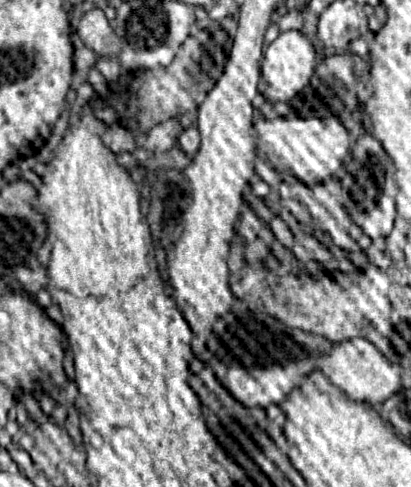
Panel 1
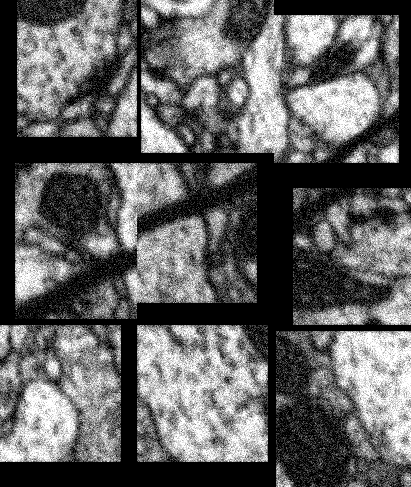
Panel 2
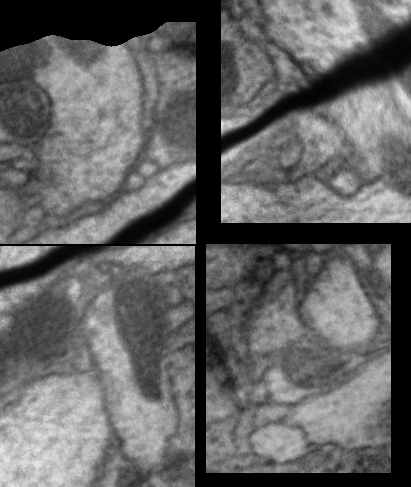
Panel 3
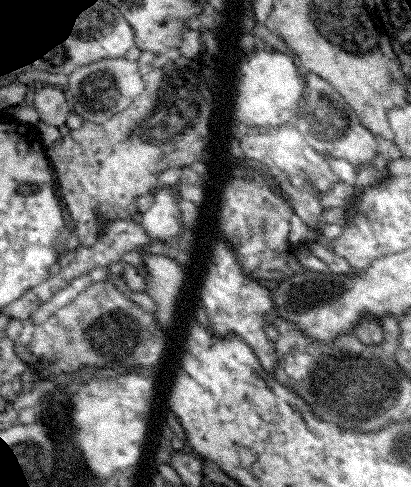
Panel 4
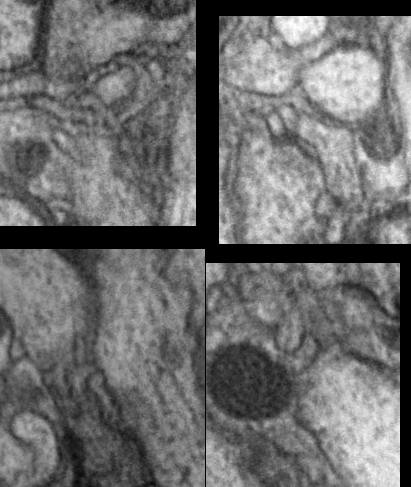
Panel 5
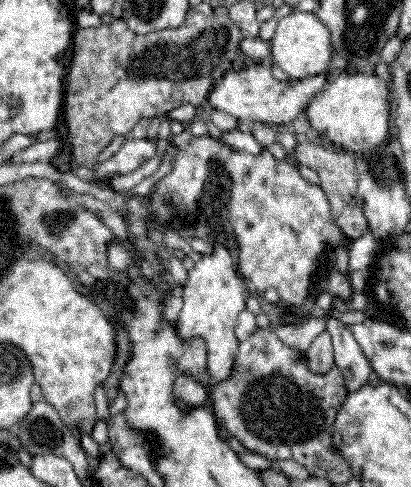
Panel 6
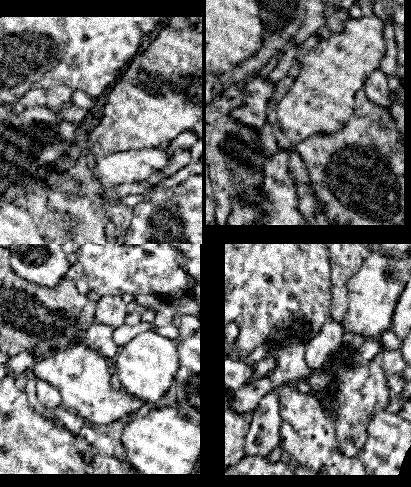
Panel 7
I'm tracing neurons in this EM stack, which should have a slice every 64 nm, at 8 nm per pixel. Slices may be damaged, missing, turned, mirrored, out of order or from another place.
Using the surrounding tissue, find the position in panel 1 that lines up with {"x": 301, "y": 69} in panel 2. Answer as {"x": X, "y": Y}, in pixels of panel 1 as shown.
{"x": 273, "y": 105}

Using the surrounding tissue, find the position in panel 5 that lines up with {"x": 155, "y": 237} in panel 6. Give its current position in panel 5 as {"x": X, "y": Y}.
{"x": 127, "y": 174}

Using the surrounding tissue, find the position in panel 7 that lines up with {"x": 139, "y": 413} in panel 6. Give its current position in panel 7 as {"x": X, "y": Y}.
{"x": 239, "y": 111}

